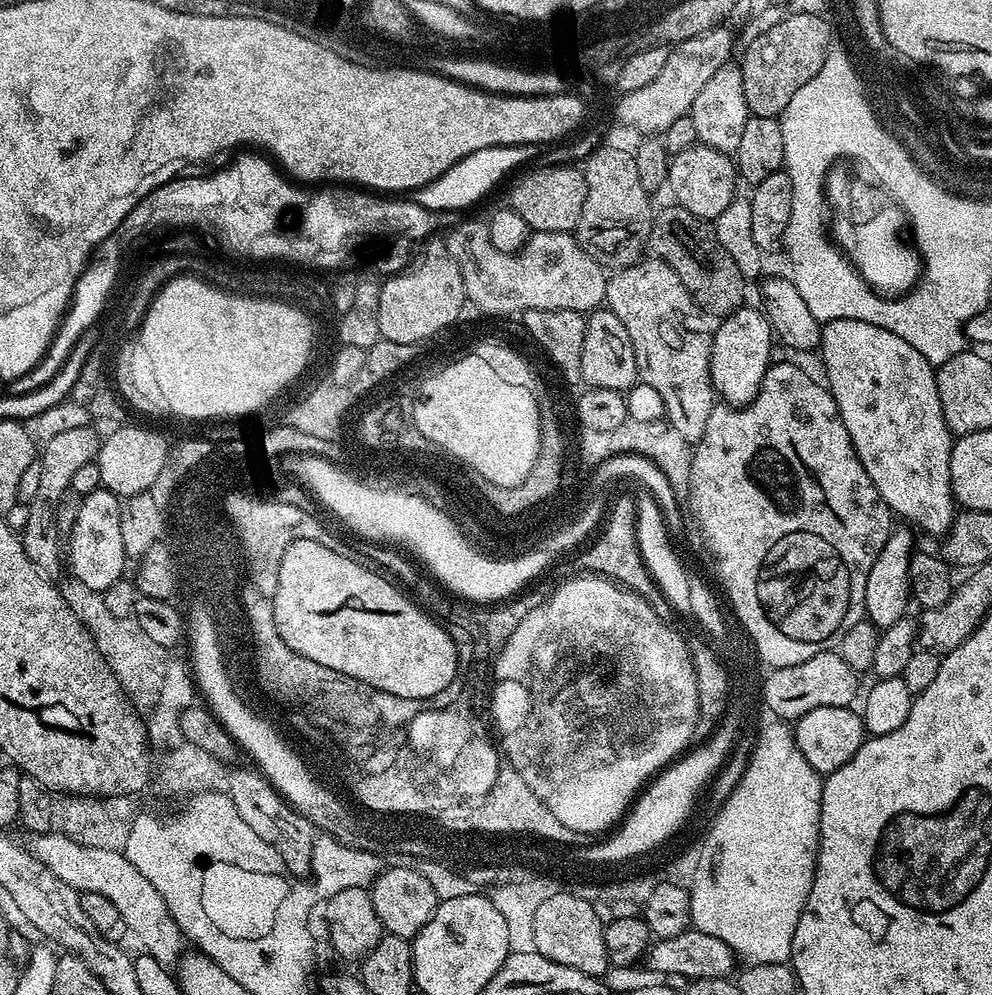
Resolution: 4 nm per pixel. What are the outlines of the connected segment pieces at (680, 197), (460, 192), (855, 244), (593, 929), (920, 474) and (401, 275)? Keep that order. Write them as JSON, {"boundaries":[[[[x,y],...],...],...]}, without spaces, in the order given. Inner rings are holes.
{"boundaries":[[[[702,143],[675,153],[668,161],[667,187],[676,195],[675,203],[690,211],[700,219],[715,222],[726,206],[730,206],[738,196],[738,173],[733,157],[727,152],[719,152]]],[[[517,144],[514,147],[486,147],[476,150],[460,159],[446,170],[445,174],[430,181],[424,187],[412,190],[410,198],[415,204],[426,206],[435,212],[442,210],[460,210],[480,201],[494,186],[502,181],[512,170],[517,171],[524,163],[530,161],[534,152],[533,144]]],[[[829,218],[828,236],[833,240],[838,254],[853,264],[858,272],[866,274],[866,289],[868,296],[873,296],[883,304],[892,304],[892,300],[904,300],[910,296],[919,276],[924,276],[926,266],[915,244],[902,244],[896,234],[904,234],[907,228],[894,228],[890,234],[890,226],[886,236],[892,240],[870,240],[870,238],[886,238],[882,230],[850,230],[844,218]]],[[[558,893],[554,899],[539,907],[530,926],[530,932],[532,932],[531,947],[538,954],[545,955],[556,963],[599,978],[604,976],[604,971],[609,971],[604,924],[583,899],[574,894]]],[[[854,318],[830,320],[821,327],[818,355],[824,359],[824,372],[828,375],[826,387],[832,393],[834,402],[838,406],[838,414],[850,434],[854,450],[858,454],[870,482],[874,482],[874,490],[878,490],[878,494],[882,494],[882,502],[886,502],[886,506],[899,519],[901,516],[904,519],[901,521],[905,525],[916,530],[921,528],[928,536],[937,536],[937,538],[947,536],[958,511],[956,499],[952,496],[952,483],[950,482],[950,454],[952,453],[954,434],[946,426],[946,418],[942,414],[942,398],[938,398],[938,382],[934,365],[926,358],[922,358],[922,354],[918,354],[918,350],[914,350],[914,346],[910,346],[910,342],[898,338],[898,334],[890,334],[890,330],[882,330],[882,326],[870,326],[870,322],[854,322]]],[[[431,254],[421,264],[405,267],[387,278],[388,281],[380,284],[378,326],[381,337],[390,342],[408,343],[416,337],[427,336],[452,320],[460,306],[460,276],[456,263],[440,255]]]]}

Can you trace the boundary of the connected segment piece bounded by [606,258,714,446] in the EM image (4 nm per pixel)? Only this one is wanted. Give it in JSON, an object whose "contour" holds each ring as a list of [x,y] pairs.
{"contour":[[[642,258],[637,264],[628,268],[613,271],[608,276],[607,307],[612,309],[618,318],[622,318],[622,326],[626,326],[626,334],[630,334],[630,342],[634,346],[634,358],[638,362],[638,377],[643,383],[654,386],[664,403],[664,415],[675,430],[678,430],[689,445],[695,446],[706,430],[706,422],[710,422],[710,410],[714,403],[714,389],[710,374],[710,354],[712,338],[706,331],[695,332],[688,328],[684,319],[694,312],[694,303],[682,279],[659,258]]]}

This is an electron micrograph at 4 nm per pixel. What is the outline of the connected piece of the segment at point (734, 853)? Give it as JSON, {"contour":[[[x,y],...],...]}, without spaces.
{"contour":[[[772,722],[760,732],[752,757],[747,757],[748,775],[739,792],[716,822],[711,839],[704,848],[703,859],[696,875],[693,900],[696,919],[691,927],[702,934],[712,934],[730,946],[745,965],[762,962],[786,964],[792,958],[794,930],[806,906],[812,879],[816,873],[816,853],[820,851],[820,807],[824,781],[802,758],[793,729],[784,722]]]}

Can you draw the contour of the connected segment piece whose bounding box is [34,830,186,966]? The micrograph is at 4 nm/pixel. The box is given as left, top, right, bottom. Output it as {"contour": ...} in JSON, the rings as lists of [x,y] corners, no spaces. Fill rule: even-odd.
{"contour":[[[58,831],[41,832],[35,837],[34,851],[36,857],[46,865],[66,886],[75,888],[83,894],[93,892],[102,894],[118,909],[118,914],[126,922],[129,933],[141,944],[143,951],[149,956],[158,958],[158,962],[172,966],[185,955],[186,937],[181,932],[178,922],[170,914],[162,894],[154,890],[147,878],[130,862],[125,862],[120,851],[94,850],[90,846],[82,846]]]}

